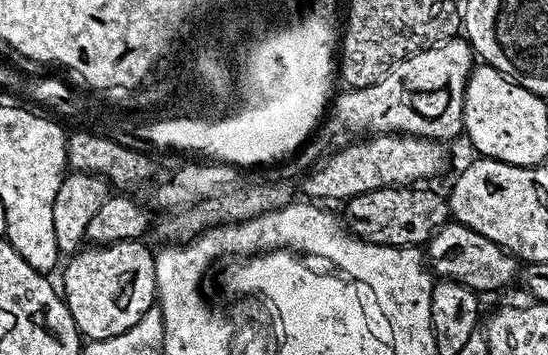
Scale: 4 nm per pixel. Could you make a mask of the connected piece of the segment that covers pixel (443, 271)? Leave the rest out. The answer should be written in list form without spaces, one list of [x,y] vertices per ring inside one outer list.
[[[448,222],[430,238],[424,247],[424,258],[429,270],[438,279],[455,279],[475,293],[482,291],[498,291],[520,275],[520,263],[512,253],[508,253],[496,241],[488,241],[488,237],[476,233],[476,229],[468,229],[463,223]]]

